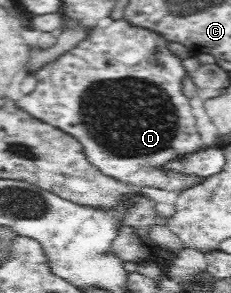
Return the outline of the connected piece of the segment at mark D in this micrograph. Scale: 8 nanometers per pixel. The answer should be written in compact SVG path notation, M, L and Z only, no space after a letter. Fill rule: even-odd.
M122 17L122 19L114 19L110 25L106 27L100 27L100 29L94 29L78 47L74 47L72 51L68 51L66 55L62 55L62 59L50 63L50 67L44 67L40 71L34 73L34 79L36 79L36 89L24 97L20 103L22 108L27 113L30 113L35 119L40 119L43 123L48 123L58 130L65 132L66 134L73 135L82 145L86 154L86 158L102 173L109 175L111 178L117 179L118 181L127 183L128 186L137 189L158 189L158 191L170 191L170 193L180 193L182 191L188 191L202 185L206 177L198 174L192 174L192 172L182 172L182 170L171 169L173 164L190 158L191 156L198 156L203 153L206 148L198 136L196 128L196 117L192 114L192 107L187 97L182 95L182 83L188 79L186 77L186 69L182 65L182 59L168 49L168 41L164 39L164 34L154 33L154 28L142 27L138 24L130 22L130 20ZM144 43L148 45L154 45L156 51L150 55L150 57L144 57L144 61L140 63L130 63L130 55L132 51L140 51L140 47L146 47Z

